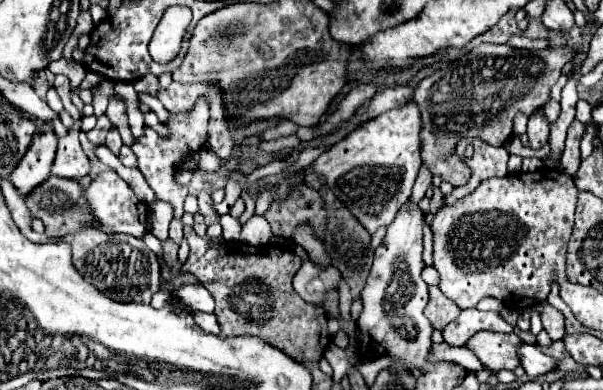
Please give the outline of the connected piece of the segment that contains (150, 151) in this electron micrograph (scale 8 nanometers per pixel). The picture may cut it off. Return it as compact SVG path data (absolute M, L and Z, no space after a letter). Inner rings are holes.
M199 97L197 103L187 111L187 113L171 113L171 117L163 123L163 127L169 129L167 137L161 137L153 127L145 125L143 127L143 135L137 137L131 145L137 161L139 161L139 171L143 173L143 177L147 179L147 183L151 185L151 189L155 191L157 199L167 201L173 205L175 217L171 221L169 227L169 237L175 239L175 243L181 243L183 239L183 201L189 193L187 185L179 185L175 179L177 173L177 165L183 163L187 157L199 153L205 145L207 145L207 125L209 125L209 103L205 97Z

